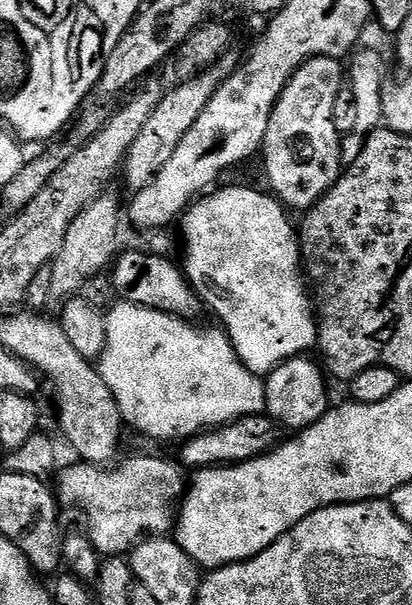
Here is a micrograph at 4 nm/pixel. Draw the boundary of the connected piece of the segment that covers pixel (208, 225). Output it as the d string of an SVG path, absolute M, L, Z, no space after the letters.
M224 188L221 192L215 192L197 199L182 217L182 271L207 311L209 308L221 320L219 323L223 331L228 333L228 341L234 346L240 361L257 376L264 378L279 364L311 353L311 348L313 351L318 344L318 320L314 315L314 300L302 271L300 238L294 224L288 221L289 213L285 205L275 195L267 191L259 192L256 188Z

